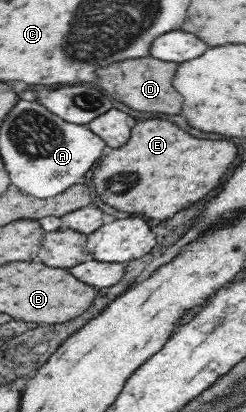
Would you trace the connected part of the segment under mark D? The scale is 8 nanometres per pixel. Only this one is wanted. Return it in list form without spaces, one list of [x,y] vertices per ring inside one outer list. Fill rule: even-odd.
[[[136,58],[112,64],[104,70],[98,70],[98,86],[104,88],[118,102],[130,106],[138,112],[164,112],[164,114],[180,114],[182,96],[172,88],[172,76],[178,64],[158,62],[156,58]]]

